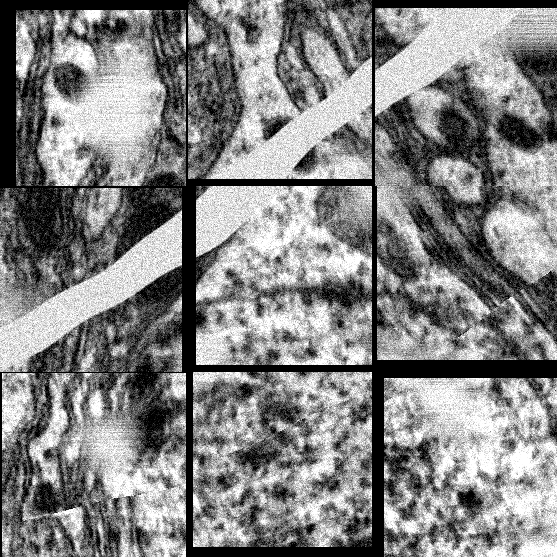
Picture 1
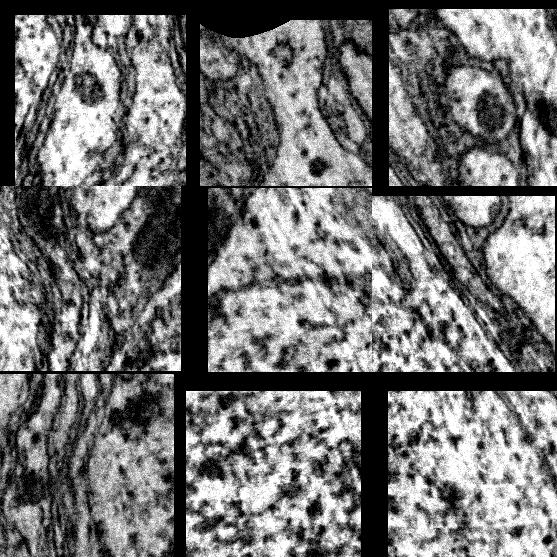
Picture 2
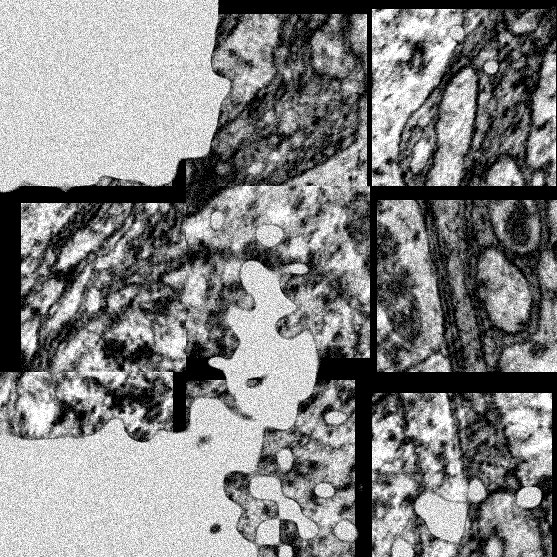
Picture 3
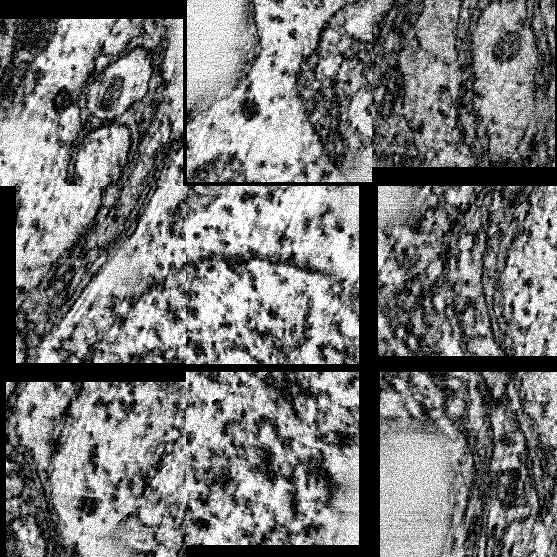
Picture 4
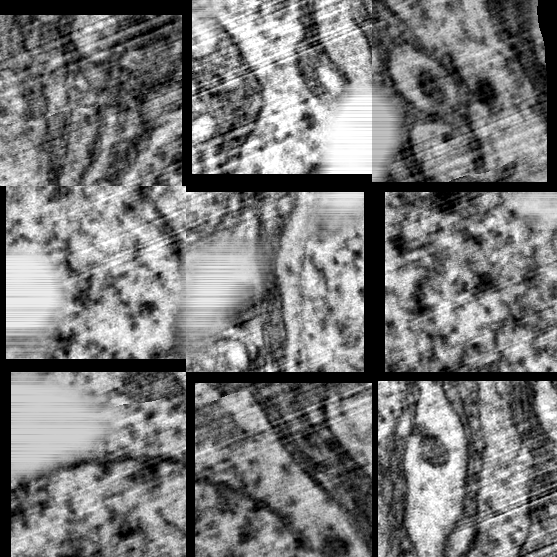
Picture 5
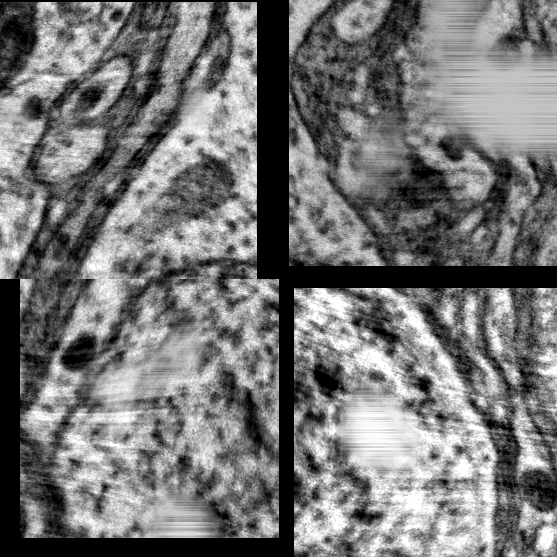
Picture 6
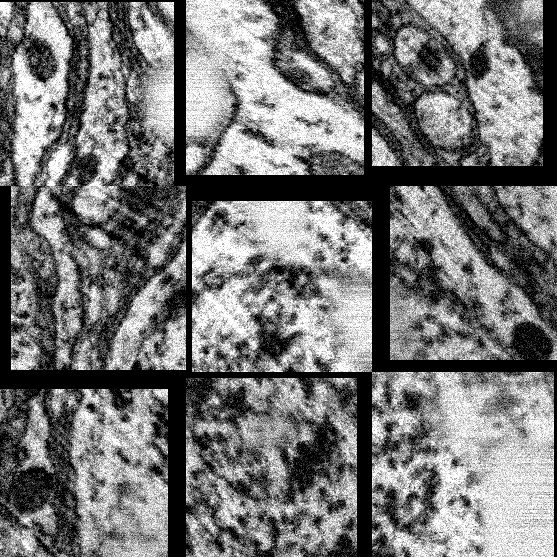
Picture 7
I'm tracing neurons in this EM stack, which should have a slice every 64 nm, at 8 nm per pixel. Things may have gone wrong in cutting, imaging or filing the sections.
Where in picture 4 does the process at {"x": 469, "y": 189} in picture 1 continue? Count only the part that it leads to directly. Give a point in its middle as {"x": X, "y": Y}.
{"x": 104, "y": 152}

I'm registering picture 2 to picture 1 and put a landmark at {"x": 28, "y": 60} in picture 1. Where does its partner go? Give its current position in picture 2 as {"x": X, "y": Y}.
{"x": 48, "y": 69}

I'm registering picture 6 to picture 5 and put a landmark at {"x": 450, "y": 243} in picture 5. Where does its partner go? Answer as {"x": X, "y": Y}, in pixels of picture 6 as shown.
{"x": 326, "y": 435}

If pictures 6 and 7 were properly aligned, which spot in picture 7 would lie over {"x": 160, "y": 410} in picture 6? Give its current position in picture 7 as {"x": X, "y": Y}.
{"x": 415, "y": 441}

